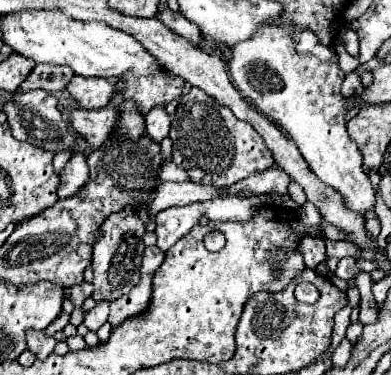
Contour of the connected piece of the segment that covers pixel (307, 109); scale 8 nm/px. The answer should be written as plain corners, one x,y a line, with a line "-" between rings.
265,23
265,27
259,27
251,39
231,47
229,73
241,95
263,111
279,129
287,131
309,169
341,195
349,211
365,217
365,213
375,207
375,191
363,171
363,157
347,135
347,99
339,91
345,73
335,61
319,61
313,55
299,55
291,39
291,27

